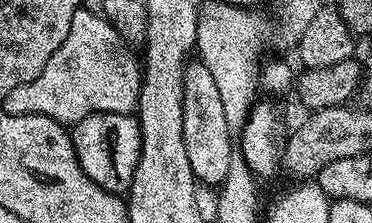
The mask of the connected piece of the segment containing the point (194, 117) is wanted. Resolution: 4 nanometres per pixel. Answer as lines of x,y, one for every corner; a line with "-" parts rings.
199,59
189,60
182,79
182,135
186,139
186,156
201,186
220,187
230,168
230,157
234,148
234,133
226,123
222,107
222,95
214,84
210,67

